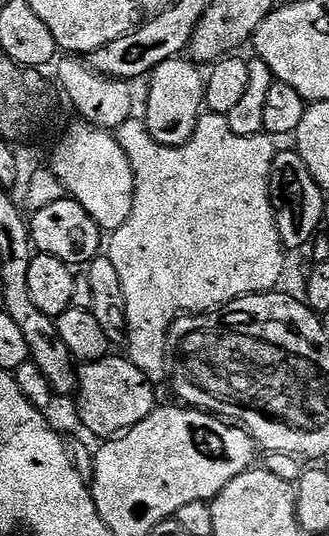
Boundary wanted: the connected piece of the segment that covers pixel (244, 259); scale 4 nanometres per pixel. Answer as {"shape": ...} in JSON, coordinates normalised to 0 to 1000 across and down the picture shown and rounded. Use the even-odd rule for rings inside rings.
{"shape":[[[623,209],[596,228],[596,241],[584,246],[584,257],[562,271],[495,271],[453,252],[450,235],[435,224],[404,222],[386,226],[359,243],[365,272],[383,282],[389,302],[407,326],[407,371],[401,373],[401,399],[389,414],[377,418],[371,440],[377,440],[377,479],[359,476],[340,479],[350,502],[359,506],[359,521],[371,521],[371,550],[383,550],[383,664],[392,674],[419,685],[419,692],[444,698],[453,711],[483,713],[483,703],[505,688],[498,649],[511,631],[511,612],[526,606],[538,591],[581,588],[587,584],[626,584],[693,569],[726,554],[754,554],[763,547],[830,545],[845,528],[845,513],[857,507],[860,487],[869,481],[869,466],[839,422],[839,390],[827,381],[827,366],[815,354],[815,328],[827,323],[827,306],[845,284],[842,265],[812,252],[784,256],[726,256],[699,244],[699,229],[678,211]]]}

